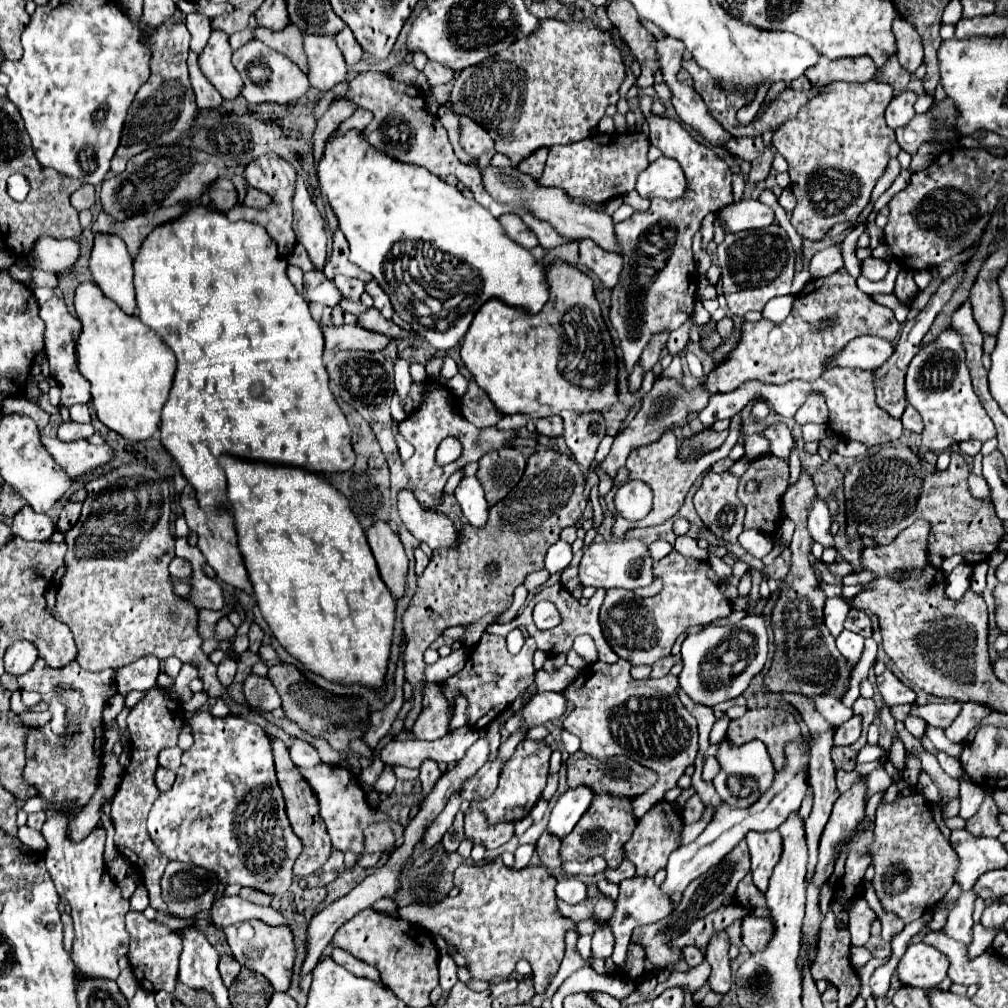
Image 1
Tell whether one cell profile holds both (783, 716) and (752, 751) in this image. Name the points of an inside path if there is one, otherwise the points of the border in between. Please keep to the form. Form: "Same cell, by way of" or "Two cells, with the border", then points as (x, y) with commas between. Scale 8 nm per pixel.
Two cells, with the border (726, 741), (735, 746), (742, 746), (752, 739), (762, 740), (762, 743), (765, 743), (765, 746), (768, 748), (776, 771)

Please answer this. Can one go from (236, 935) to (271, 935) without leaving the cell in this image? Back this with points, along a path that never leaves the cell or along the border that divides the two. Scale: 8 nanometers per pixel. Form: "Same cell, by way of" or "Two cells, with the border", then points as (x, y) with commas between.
Same cell, by way of (239, 942)

